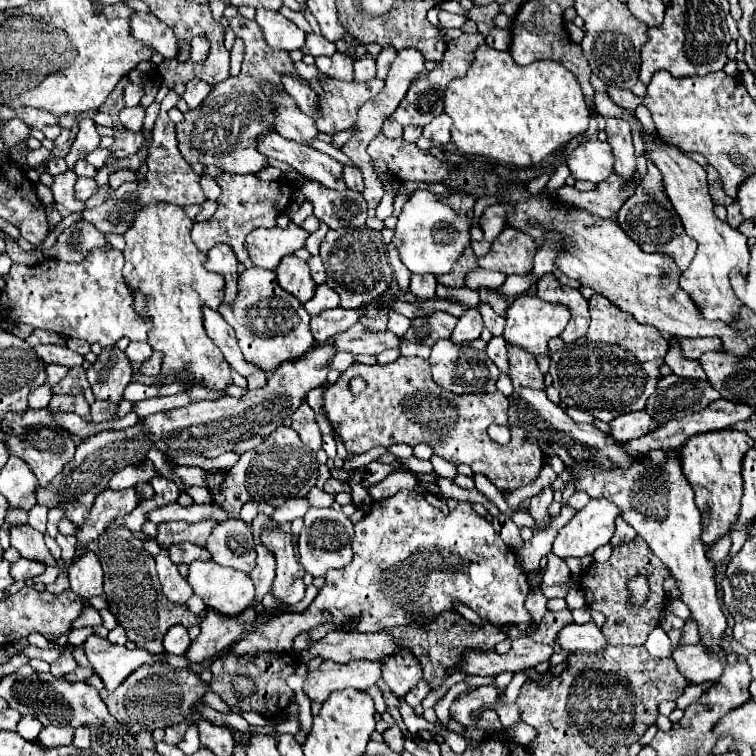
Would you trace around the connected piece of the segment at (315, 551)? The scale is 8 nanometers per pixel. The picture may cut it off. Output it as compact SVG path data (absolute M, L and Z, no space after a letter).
M313 507L307 511L305 527L299 533L299 561L307 573L313 577L323 577L331 569L341 569L351 561L351 541L353 541L353 523L343 511L335 509L319 509Z

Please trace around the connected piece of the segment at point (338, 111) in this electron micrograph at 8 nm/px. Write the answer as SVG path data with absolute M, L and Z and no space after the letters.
M321 79L321 111L323 119L317 121L321 133L333 135L337 131L349 129L357 121L361 105L373 99L381 89L383 79L371 79L371 83L337 83L337 79Z

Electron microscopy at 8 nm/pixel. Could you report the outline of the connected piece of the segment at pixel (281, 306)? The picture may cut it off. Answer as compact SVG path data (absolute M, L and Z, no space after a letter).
M251 267L239 273L237 297L231 305L219 305L219 313L235 329L245 361L265 373L275 371L285 361L301 357L315 343L307 311L289 291L279 287L275 271L269 269Z

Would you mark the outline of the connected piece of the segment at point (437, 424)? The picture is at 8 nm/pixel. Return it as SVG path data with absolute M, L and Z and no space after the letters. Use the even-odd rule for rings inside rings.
M401 355L387 365L363 365L355 361L341 373L337 383L327 387L325 407L333 431L345 441L347 451L353 453L365 453L379 445L389 447L407 443L415 447L427 443L435 455L445 457L453 465L467 463L473 473L485 475L501 491L513 491L531 483L545 465L539 443L521 427L509 425L509 401L503 393L455 395L445 391L431 379L429 363L419 357ZM357 375L367 381L367 387L361 393L349 389L349 381ZM491 423L507 425L511 429L511 441L507 445L497 445L489 439L487 427Z

